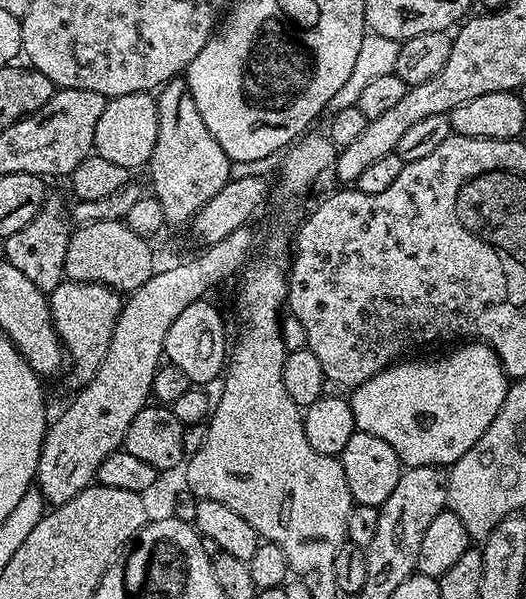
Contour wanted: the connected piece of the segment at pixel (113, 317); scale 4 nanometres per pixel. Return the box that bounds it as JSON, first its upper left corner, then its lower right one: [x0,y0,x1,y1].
[48,278,122,384]

